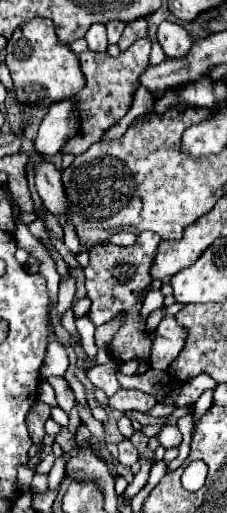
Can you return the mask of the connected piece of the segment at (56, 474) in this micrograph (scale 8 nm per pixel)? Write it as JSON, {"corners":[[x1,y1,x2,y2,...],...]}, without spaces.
{"corners":[[63,454,63,456,59,456,57,460,55,460,55,464,53,464,53,468,51,468,51,472,49,472,49,492,55,492,57,488,59,488,59,484,61,484,61,480,63,480,63,466,65,466,65,460,67,460,67,454]]}

